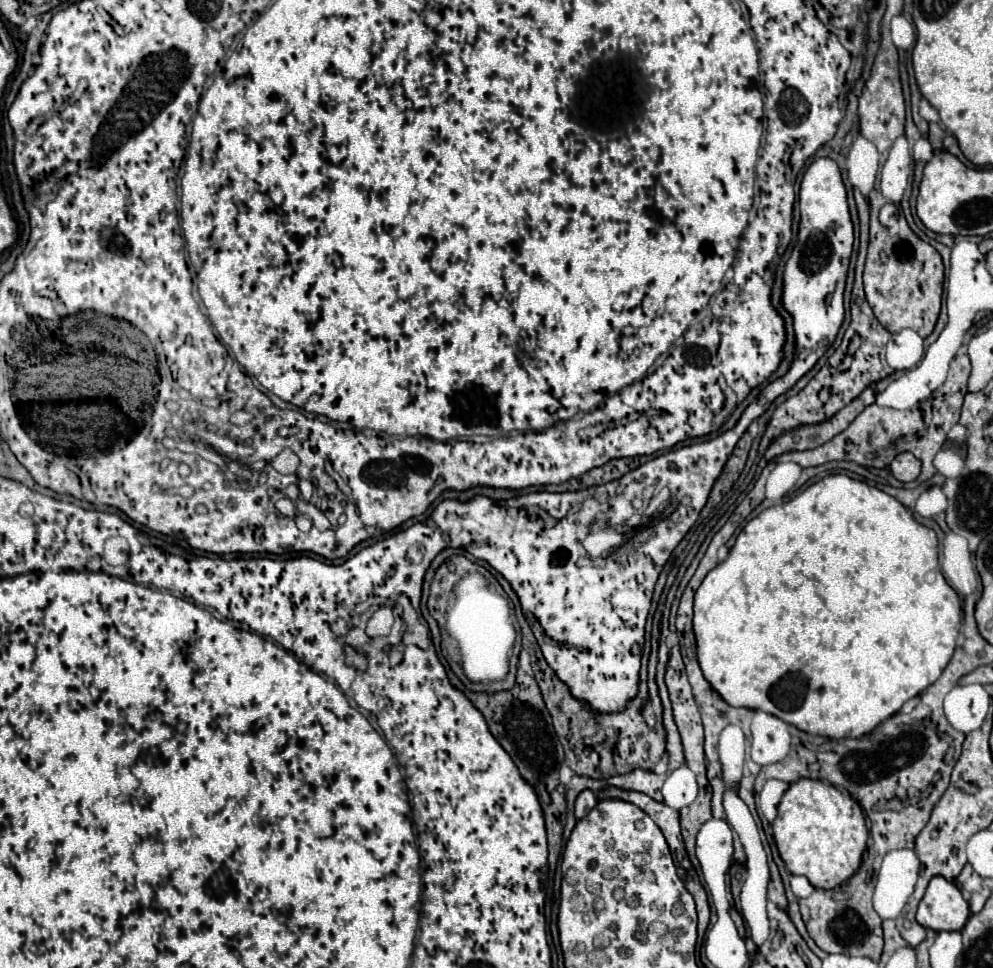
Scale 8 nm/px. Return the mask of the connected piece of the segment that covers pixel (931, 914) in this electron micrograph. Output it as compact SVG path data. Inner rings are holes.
M934 876L918 904L916 922L924 928L962 930L970 916L970 906L958 886L944 876Z

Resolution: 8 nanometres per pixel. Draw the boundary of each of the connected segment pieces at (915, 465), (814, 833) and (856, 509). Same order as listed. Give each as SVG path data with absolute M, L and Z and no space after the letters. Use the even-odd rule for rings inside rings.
M902 452L894 458L894 462L890 464L890 470L894 478L898 478L900 482L912 482L920 474L920 460L910 452Z
M800 778L798 782L788 786L788 790L784 792L778 804L778 818L774 820L772 830L780 858L784 860L788 870L792 874L806 876L814 888L824 888L824 890L832 890L840 886L858 870L868 842L868 826L860 806L848 794L840 792L836 786L812 778Z
M832 474L814 482L792 500L766 508L742 528L736 544L730 548L728 558L712 568L696 590L692 624L696 636L696 656L702 674L708 684L724 698L724 702L736 708L740 706L774 714L776 718L808 734L840 740L870 734L876 726L880 726L880 722L886 722L890 716L894 716L904 702L918 696L932 682L936 682L954 654L960 634L960 620L960 598L954 588L948 586L938 566L938 538L934 530L918 524L910 510L886 492L872 488L866 482Z

